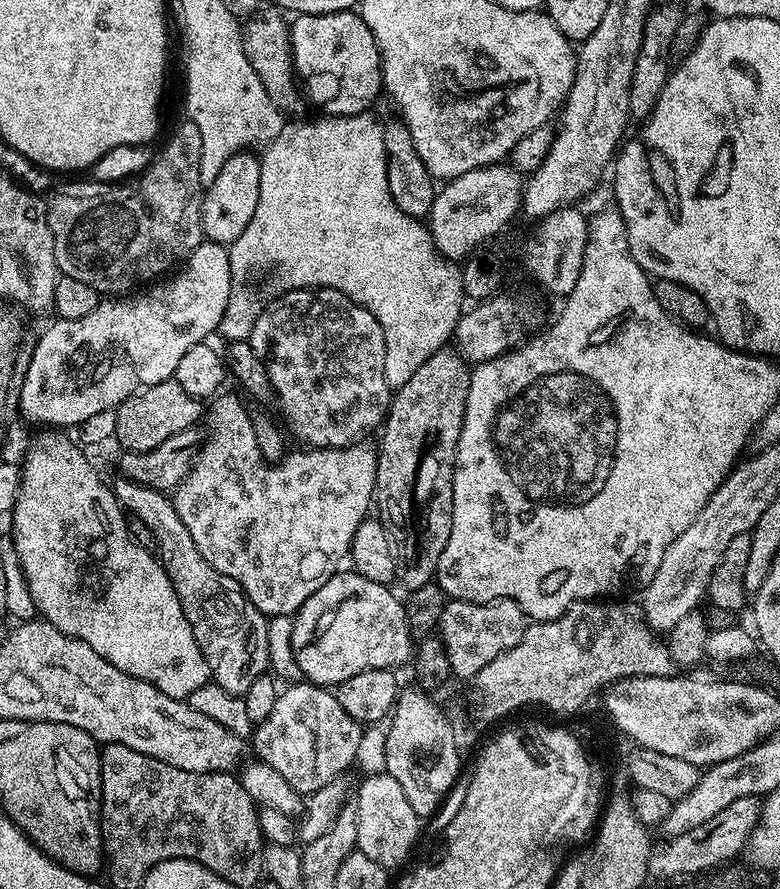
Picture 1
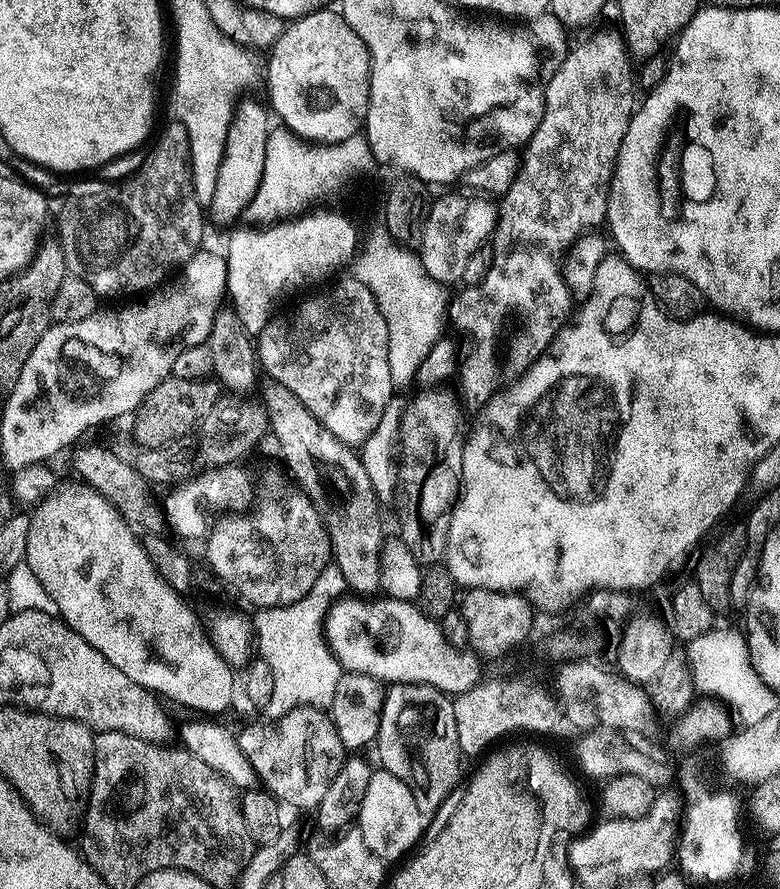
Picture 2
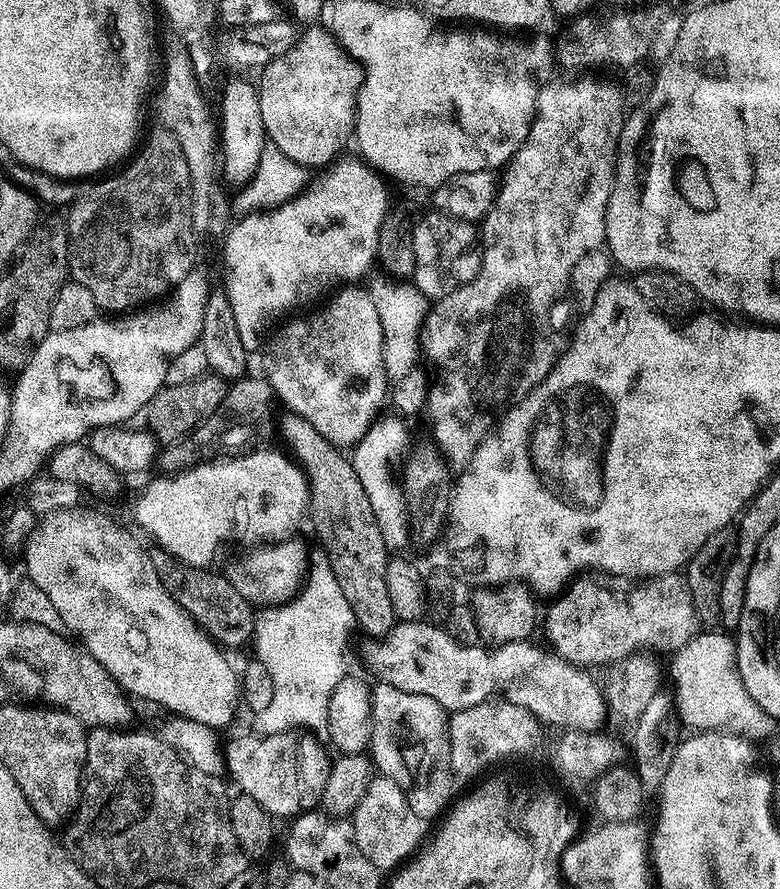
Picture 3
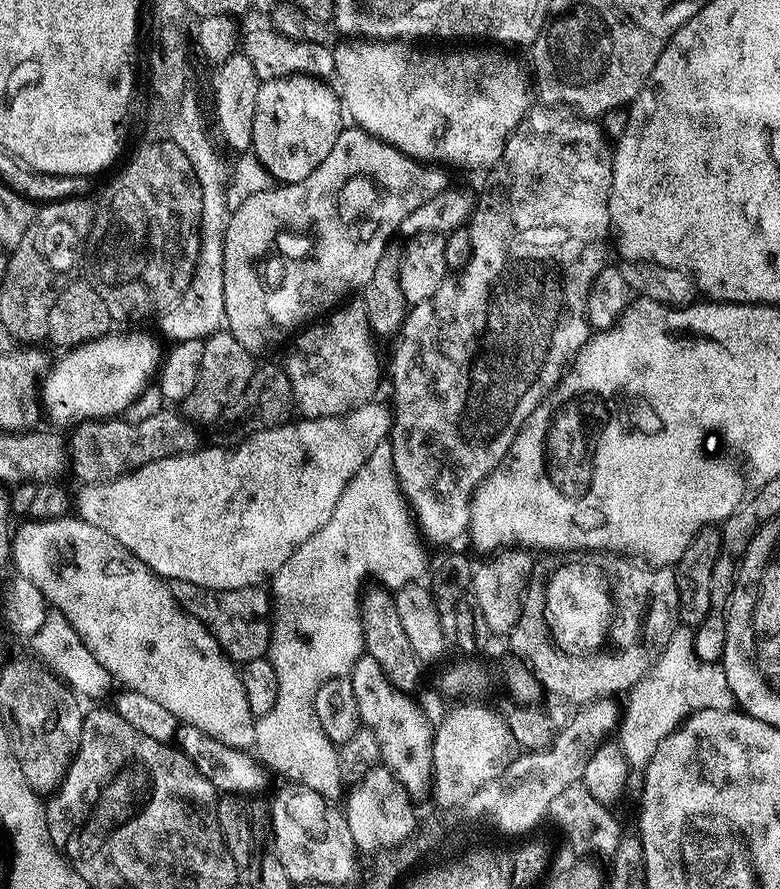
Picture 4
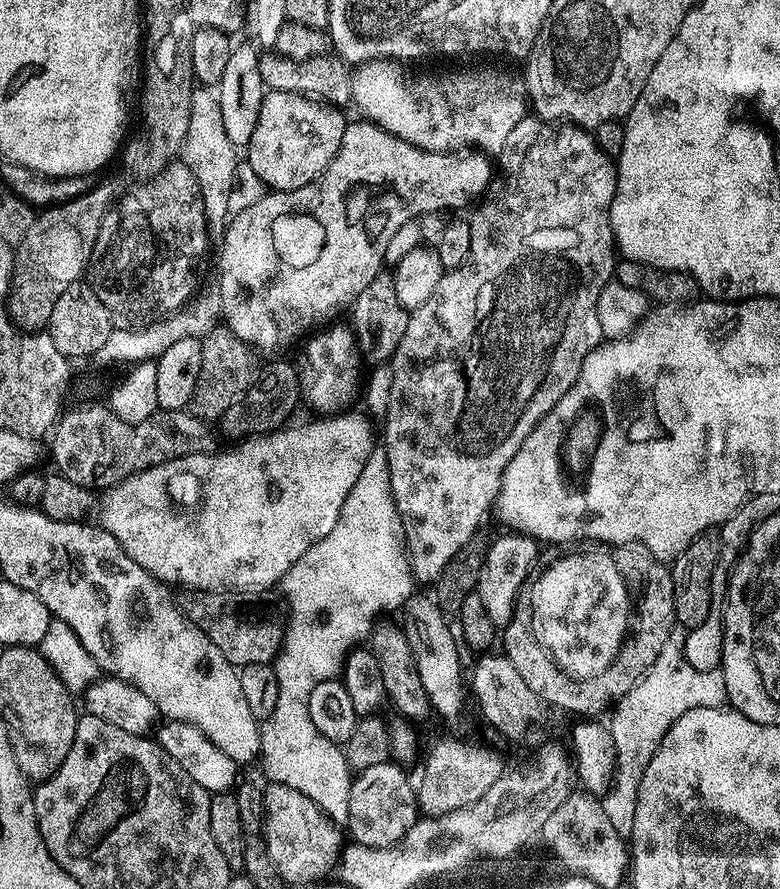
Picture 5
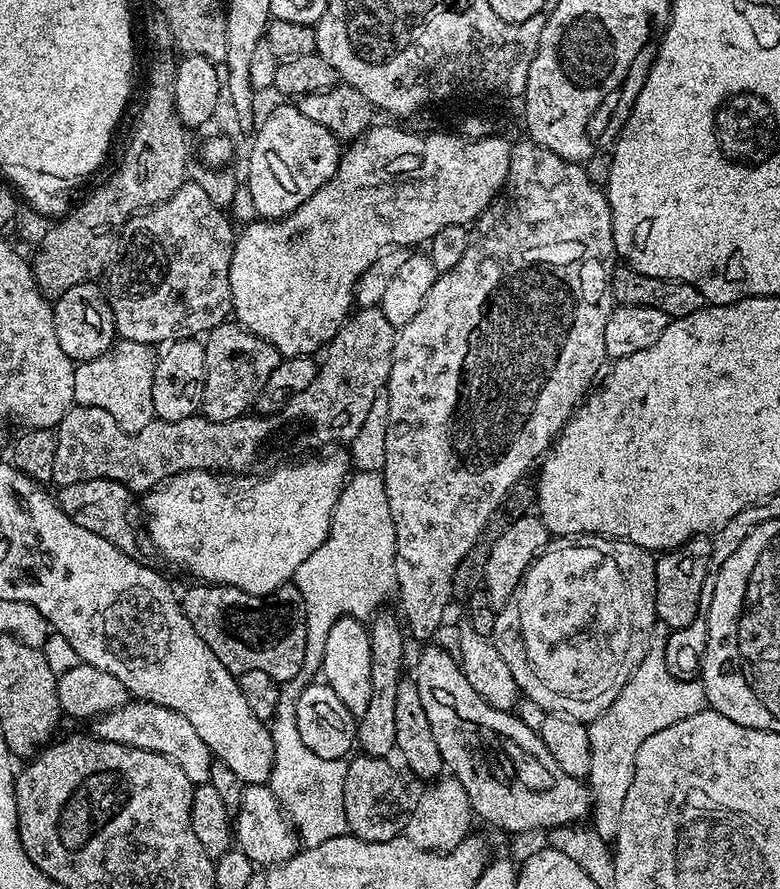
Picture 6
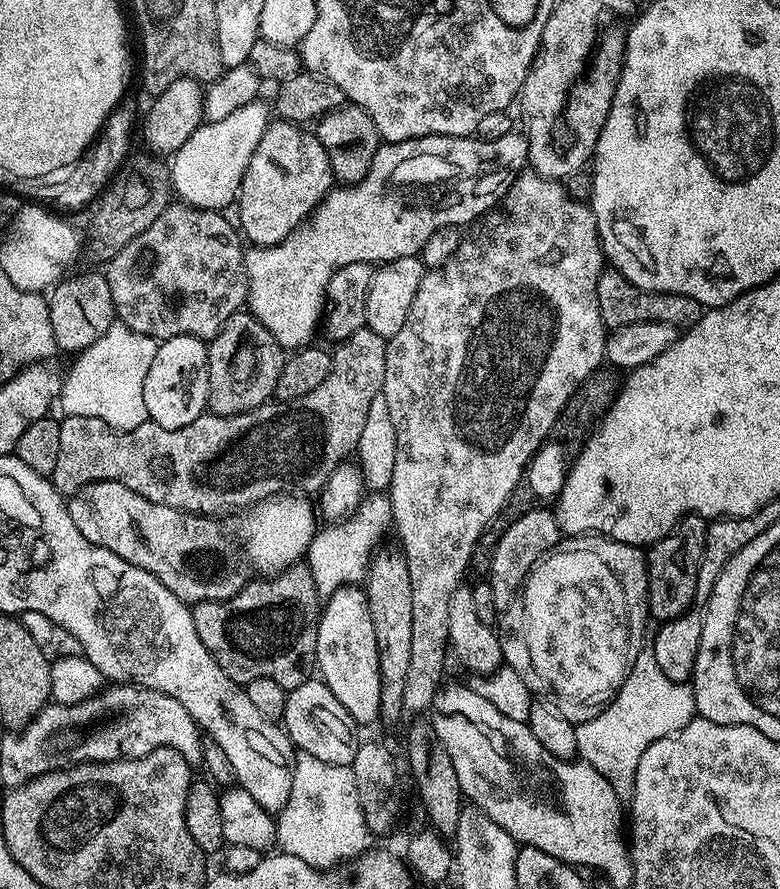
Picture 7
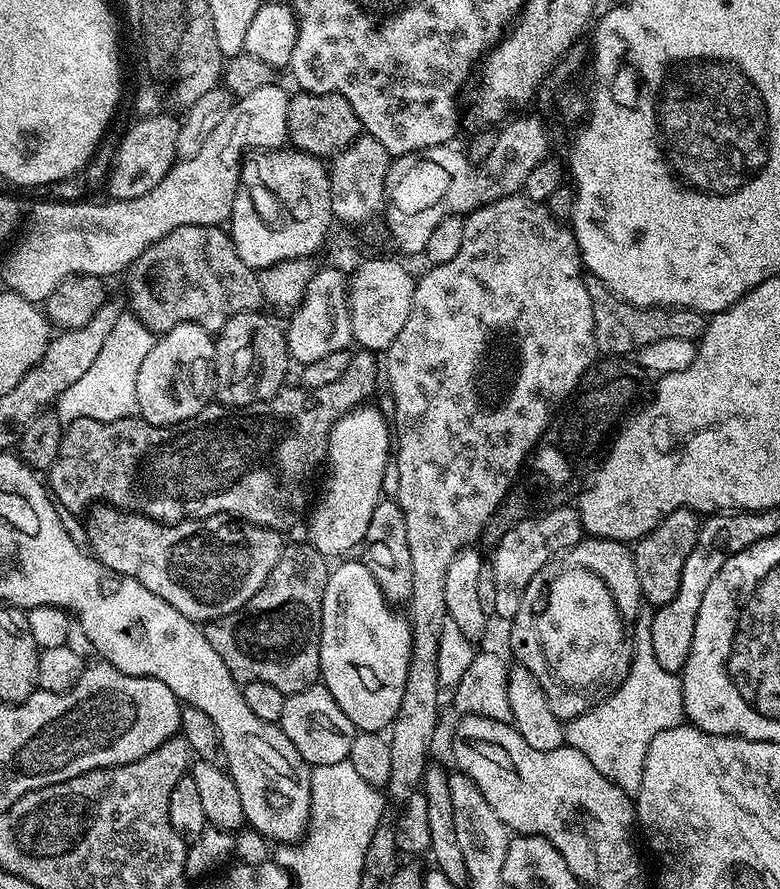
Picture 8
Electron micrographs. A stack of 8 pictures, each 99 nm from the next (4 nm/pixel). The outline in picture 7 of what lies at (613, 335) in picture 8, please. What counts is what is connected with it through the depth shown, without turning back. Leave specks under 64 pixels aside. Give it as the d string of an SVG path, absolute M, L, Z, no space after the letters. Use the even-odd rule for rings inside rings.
M611 266L605 267L598 278L598 310L608 330L625 328L638 322L666 322L678 330L687 330L694 327L706 311L703 304L686 294L642 290Z

